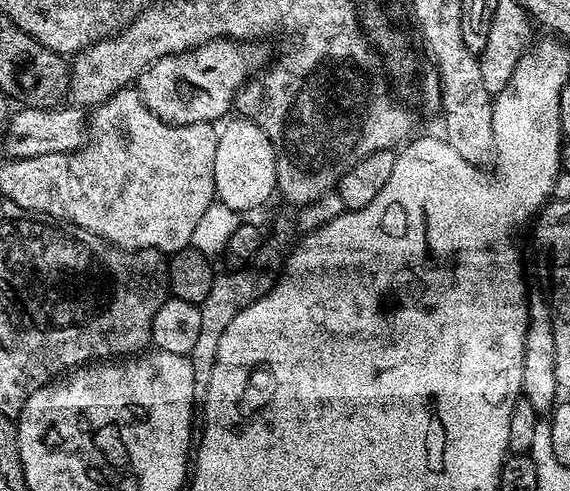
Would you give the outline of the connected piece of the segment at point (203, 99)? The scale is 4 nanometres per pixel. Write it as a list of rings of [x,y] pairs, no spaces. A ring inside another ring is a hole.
[[[215,38],[213,42],[202,44],[193,50],[187,50],[181,54],[162,56],[151,62],[138,77],[138,91],[140,99],[163,122],[169,122],[171,126],[189,126],[206,122],[215,123],[215,118],[223,119],[229,109],[234,106],[234,99],[240,92],[240,87],[253,77],[265,65],[263,45],[252,40],[236,41],[231,38]]]

